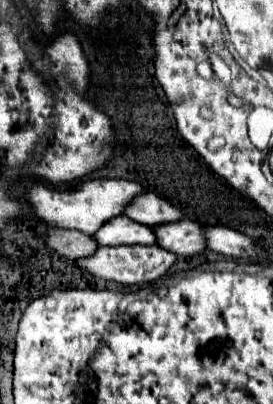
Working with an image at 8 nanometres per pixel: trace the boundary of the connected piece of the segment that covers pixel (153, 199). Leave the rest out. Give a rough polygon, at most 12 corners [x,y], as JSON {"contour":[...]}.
{"contour":[[154,192],[136,196],[124,214],[148,226],[182,220],[182,210]]}

